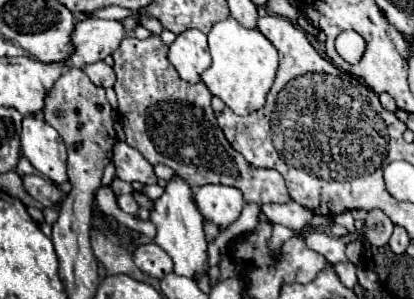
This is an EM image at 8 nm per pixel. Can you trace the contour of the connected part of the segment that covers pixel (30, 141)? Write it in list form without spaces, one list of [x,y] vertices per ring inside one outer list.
[[[26,116],[22,120],[22,154],[30,164],[56,184],[68,180],[66,174],[66,146],[60,134],[42,118]]]

